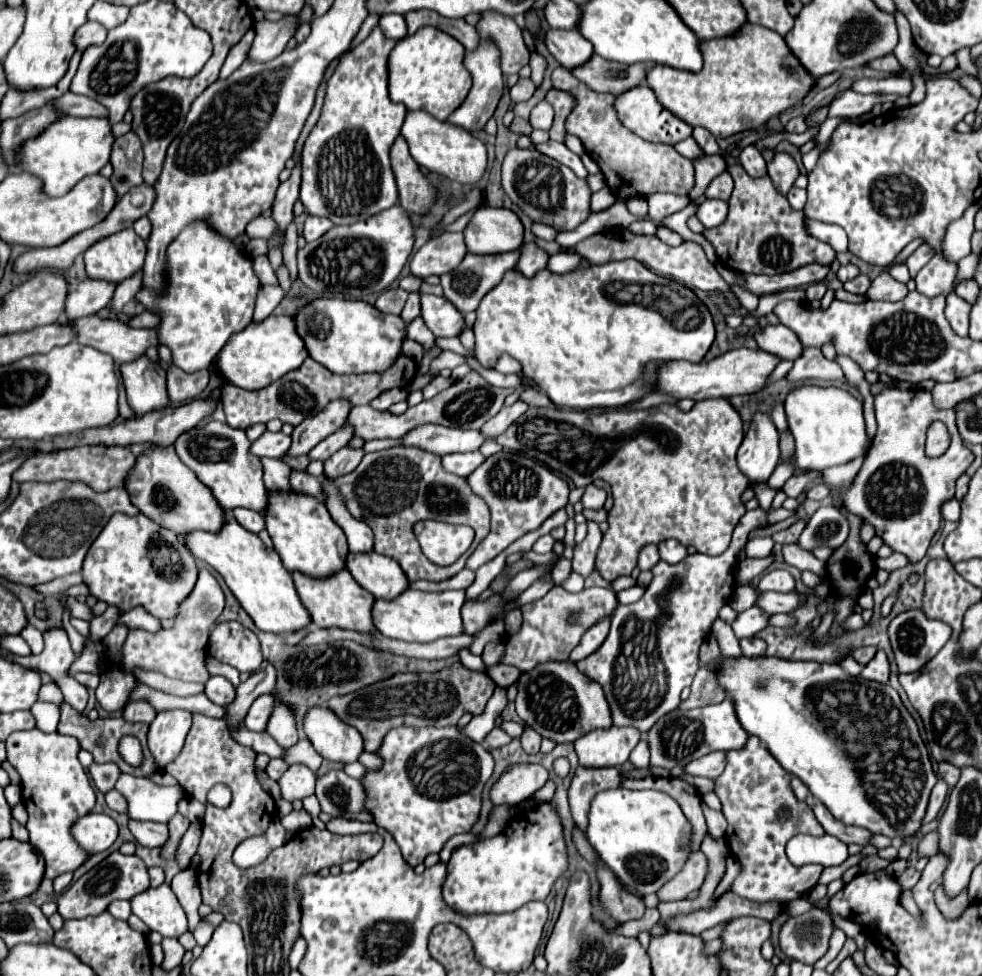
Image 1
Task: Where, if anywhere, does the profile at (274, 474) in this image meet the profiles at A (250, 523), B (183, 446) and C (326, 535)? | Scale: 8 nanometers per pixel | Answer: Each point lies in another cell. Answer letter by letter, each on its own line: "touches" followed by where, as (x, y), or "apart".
A: apart
B: touches (262, 475)
C: touches (280, 490)

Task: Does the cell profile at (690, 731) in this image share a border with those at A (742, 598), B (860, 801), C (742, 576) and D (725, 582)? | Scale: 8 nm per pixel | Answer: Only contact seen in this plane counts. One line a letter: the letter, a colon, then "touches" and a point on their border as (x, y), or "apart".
A: apart
B: touches (736, 716)
C: apart
D: touches (659, 717)

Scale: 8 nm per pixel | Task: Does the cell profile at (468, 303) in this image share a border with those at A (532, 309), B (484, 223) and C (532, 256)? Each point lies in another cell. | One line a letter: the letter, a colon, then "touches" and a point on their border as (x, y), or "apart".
A: touches (492, 288)
B: touches (492, 254)
C: touches (516, 259)

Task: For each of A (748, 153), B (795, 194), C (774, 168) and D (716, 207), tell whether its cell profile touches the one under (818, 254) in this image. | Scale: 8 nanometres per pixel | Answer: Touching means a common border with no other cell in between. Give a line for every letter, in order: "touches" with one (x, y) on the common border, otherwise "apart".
A: touches (748, 172)
B: touches (791, 205)
C: touches (775, 185)
D: touches (724, 218)

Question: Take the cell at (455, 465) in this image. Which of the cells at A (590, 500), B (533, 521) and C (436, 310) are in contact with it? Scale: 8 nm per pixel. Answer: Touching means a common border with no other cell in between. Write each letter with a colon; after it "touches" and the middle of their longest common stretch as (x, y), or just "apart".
A: apart
B: touches (477, 468)
C: apart

